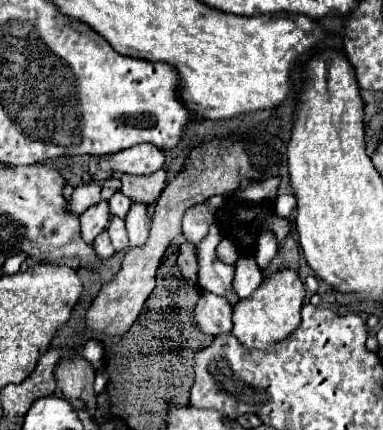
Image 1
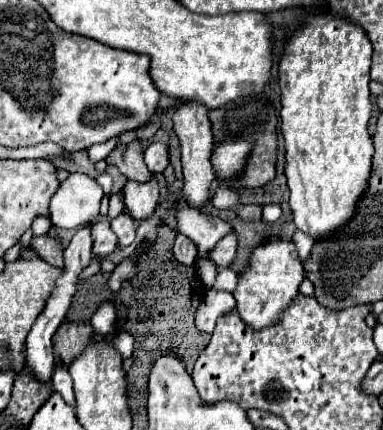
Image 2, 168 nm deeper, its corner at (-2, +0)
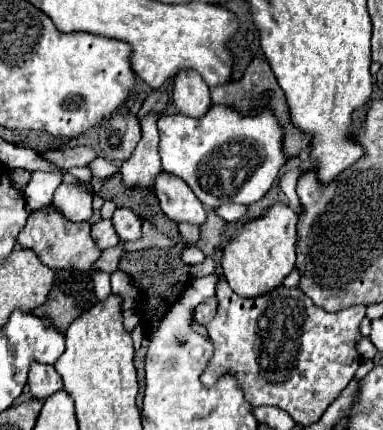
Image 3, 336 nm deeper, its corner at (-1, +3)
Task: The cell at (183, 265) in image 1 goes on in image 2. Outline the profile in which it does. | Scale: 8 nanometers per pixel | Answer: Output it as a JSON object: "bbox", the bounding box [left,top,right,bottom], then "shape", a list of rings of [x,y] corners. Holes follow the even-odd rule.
{"bbox":[173,233,197,265],"shape":[[[177,233],[177,239],[175,239],[175,245],[173,245],[173,253],[175,253],[175,259],[183,265],[193,265],[195,263],[195,257],[197,257],[197,245],[183,233]]]}

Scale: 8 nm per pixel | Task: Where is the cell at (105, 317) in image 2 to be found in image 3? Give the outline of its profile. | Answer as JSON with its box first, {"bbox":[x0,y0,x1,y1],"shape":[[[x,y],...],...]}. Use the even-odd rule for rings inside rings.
{"bbox":[94,272,110,300],"shape":[[[106,272],[94,274],[94,294],[98,300],[106,300],[110,296],[110,274]]]}

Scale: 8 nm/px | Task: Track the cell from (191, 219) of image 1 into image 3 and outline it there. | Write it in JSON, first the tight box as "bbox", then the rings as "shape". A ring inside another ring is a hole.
{"bbox":[172,72,212,118],"shape":[[[184,72],[184,76],[176,76],[172,100],[174,100],[176,112],[190,118],[204,116],[212,104],[210,90],[204,84],[204,80],[196,76],[196,72]]]}

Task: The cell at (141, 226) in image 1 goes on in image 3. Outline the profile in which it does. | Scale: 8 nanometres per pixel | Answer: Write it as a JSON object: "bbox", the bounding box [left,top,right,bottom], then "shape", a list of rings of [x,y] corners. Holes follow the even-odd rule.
{"bbox":[120,114,162,188],"shape":[[[148,114],[142,124],[142,140],[138,142],[130,160],[120,166],[120,176],[124,186],[128,188],[152,188],[156,176],[162,172],[160,156],[158,156],[158,116]]]}

